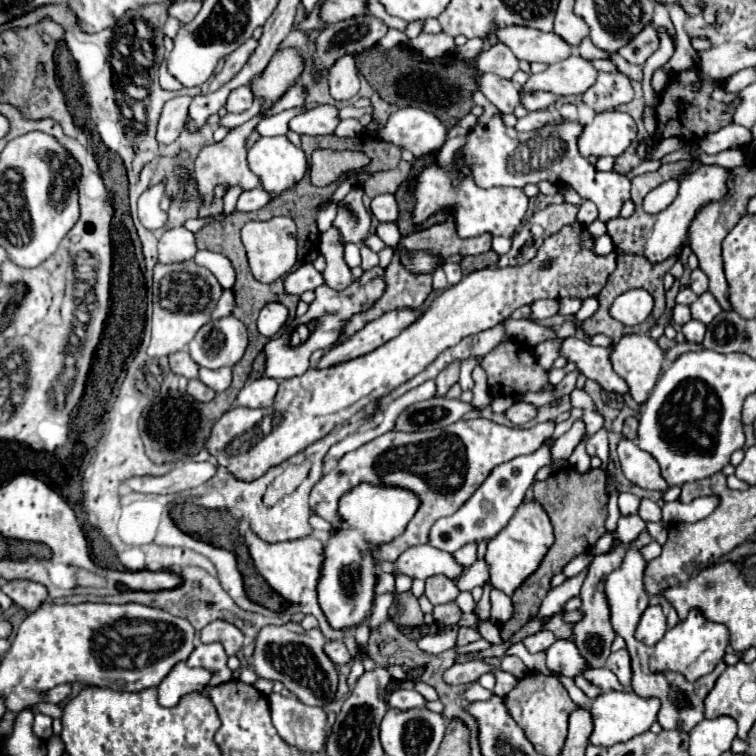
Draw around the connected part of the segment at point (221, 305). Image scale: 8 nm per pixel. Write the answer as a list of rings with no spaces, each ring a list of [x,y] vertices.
[[[226,290],[216,306],[216,310],[212,312],[212,320],[220,320],[220,318],[226,318],[232,314],[232,304],[234,304],[234,296],[230,290]]]

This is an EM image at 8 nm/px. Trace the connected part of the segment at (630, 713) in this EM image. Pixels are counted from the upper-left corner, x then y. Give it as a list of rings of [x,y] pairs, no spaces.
[[[614,690],[604,692],[594,700],[590,708],[594,718],[594,732],[590,736],[590,742],[596,746],[612,746],[618,742],[628,742],[630,738],[650,730],[658,710],[660,710],[660,702],[656,698],[650,698],[650,700],[640,698],[634,692],[614,692]]]

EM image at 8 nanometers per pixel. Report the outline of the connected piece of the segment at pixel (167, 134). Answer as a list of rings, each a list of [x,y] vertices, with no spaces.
[[[176,96],[164,104],[164,110],[158,122],[158,134],[156,134],[156,140],[160,144],[170,144],[180,136],[180,132],[184,130],[184,124],[188,124],[190,102],[192,102],[190,96]]]

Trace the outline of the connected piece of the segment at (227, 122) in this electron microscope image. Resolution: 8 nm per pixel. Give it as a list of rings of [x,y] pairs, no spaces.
[[[256,100],[254,106],[252,106],[250,110],[246,110],[246,112],[242,112],[242,114],[226,114],[224,118],[220,118],[220,126],[230,128],[230,130],[232,130],[232,128],[238,128],[240,124],[244,124],[244,122],[250,120],[252,116],[256,116],[258,110],[260,110],[260,100]]]

